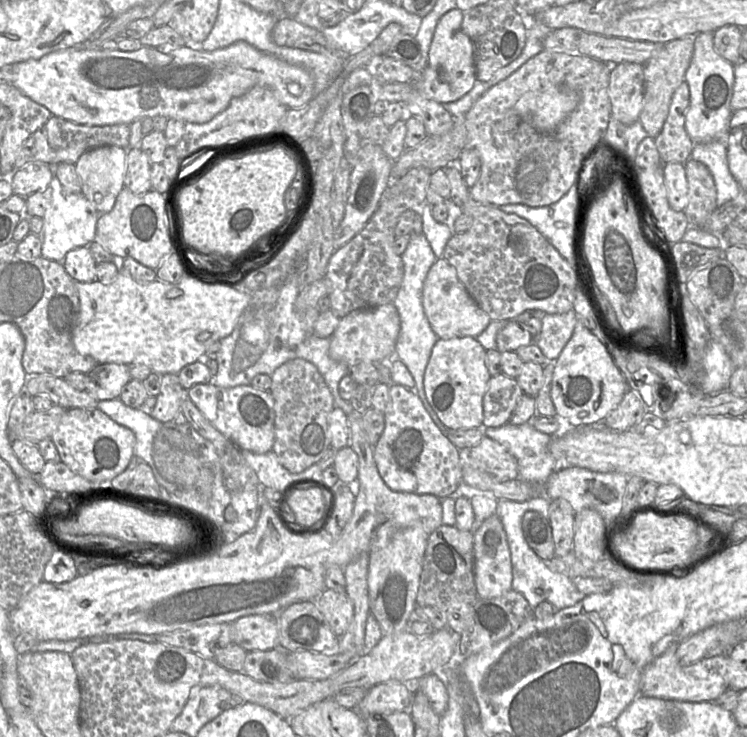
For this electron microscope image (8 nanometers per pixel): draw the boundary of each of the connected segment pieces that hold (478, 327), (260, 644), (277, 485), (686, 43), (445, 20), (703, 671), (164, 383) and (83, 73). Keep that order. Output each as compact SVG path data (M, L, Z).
M438 258L429 269L423 285L422 304L425 315L438 338L476 337L491 319L467 292L457 272L444 258Z
M249 615L231 623L232 643L249 651L279 647L278 627L273 615Z
M240 449L247 464L254 470L260 485L281 491L288 483L302 478L321 478L318 462L301 473L291 473L280 464L276 454L270 450L263 454L256 454Z
M684 37L668 42L643 64L644 98L638 120L651 138L655 138L661 132L669 113L673 94L685 80L694 52L694 41L695 37Z
M454 8L437 22L428 51L428 61L415 81L387 83L376 86L378 99L404 103L413 92L440 104L456 101L468 93L475 84L473 44L462 31L463 12Z
M670 645L644 668L639 695L667 700L712 702L728 689L726 669L727 654L706 657L688 666L681 666L676 657L676 645Z
M177 374L161 375L160 392L156 396L156 404L150 416L160 422L170 422L180 411L181 397L184 389Z
M238 41L228 47L215 51L204 51L200 45L184 45L181 47L151 47L142 46L135 51L88 49L77 46L66 48L44 55L38 59L30 59L11 65L10 83L22 91L33 101L45 106L54 116L64 118L77 124L88 126L105 126L116 124L128 124L142 117L165 116L171 119L179 119L184 122L206 123L225 110L230 102L245 94L255 86L269 88L277 100L288 109L298 109L306 105L314 97L314 80L311 74L302 67L288 64L272 55L266 54L254 48L244 41Z

